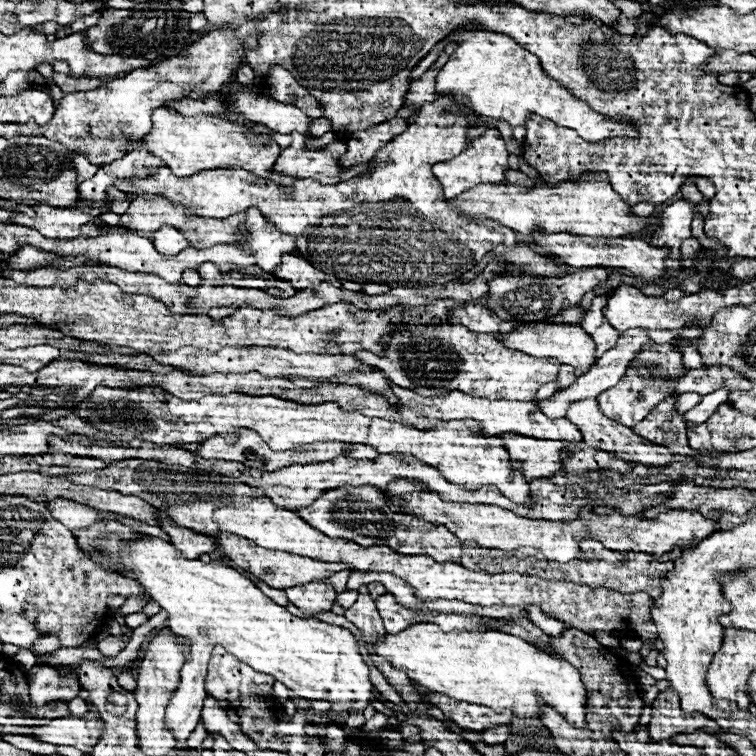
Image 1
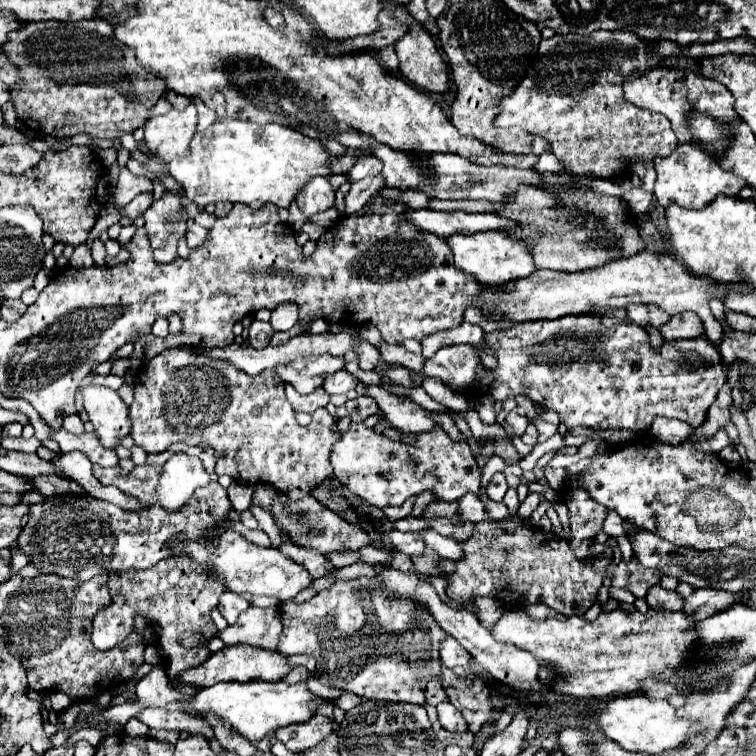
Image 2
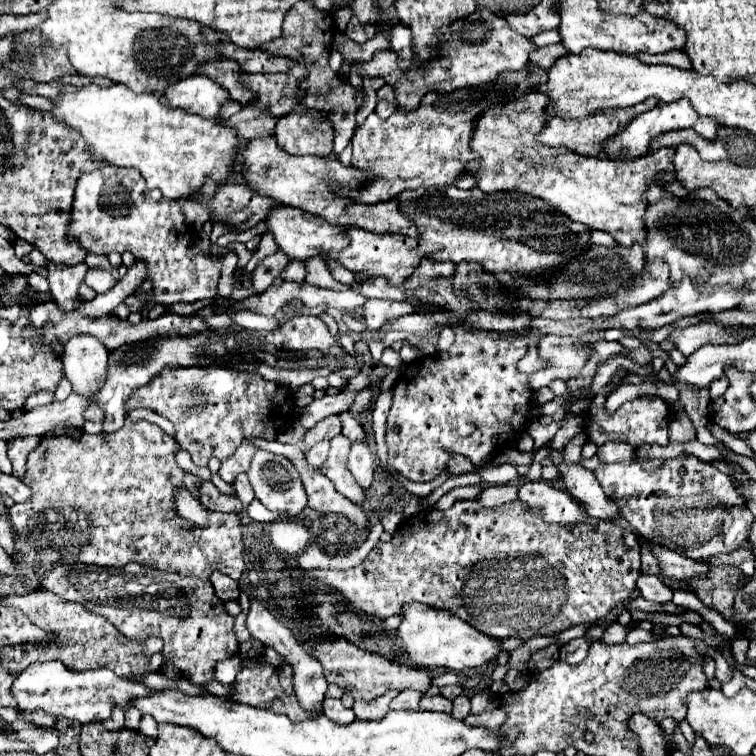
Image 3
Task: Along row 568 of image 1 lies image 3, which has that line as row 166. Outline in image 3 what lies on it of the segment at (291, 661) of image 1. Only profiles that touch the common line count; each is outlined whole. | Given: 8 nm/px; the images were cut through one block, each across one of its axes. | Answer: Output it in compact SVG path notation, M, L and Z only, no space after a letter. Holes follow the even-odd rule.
M96 84L84 86L82 90L76 90L72 86L64 88L66 94L60 100L54 100L52 116L58 122L64 122L76 130L82 132L82 136L88 140L88 144L94 148L92 152L96 156L102 154L102 158L112 166L124 166L124 168L136 168L144 174L144 180L148 188L158 188L166 198L170 200L182 200L200 190L206 180L214 180L216 184L226 184L226 180L232 174L234 168L234 156L240 148L238 132L232 126L224 126L220 118L200 118L186 114L184 110L172 110L156 96L150 94L136 94L124 84L114 84L110 88L100 88Z

